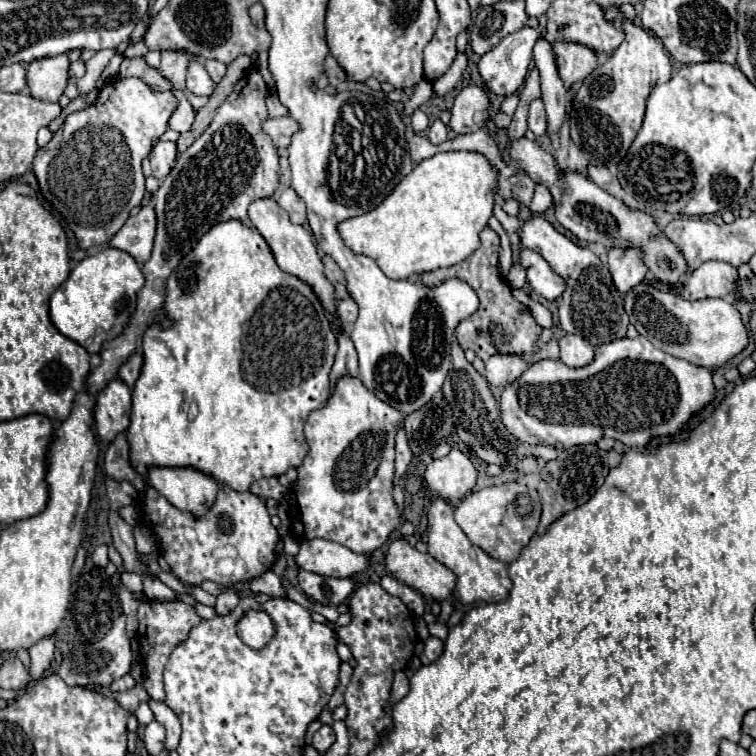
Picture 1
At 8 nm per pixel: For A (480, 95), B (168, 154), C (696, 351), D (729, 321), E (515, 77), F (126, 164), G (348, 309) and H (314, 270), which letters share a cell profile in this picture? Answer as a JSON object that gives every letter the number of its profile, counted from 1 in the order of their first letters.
{"A":1,"B":2,"C":3,"D":3,"E":4,"F":5,"G":6,"H":7}

